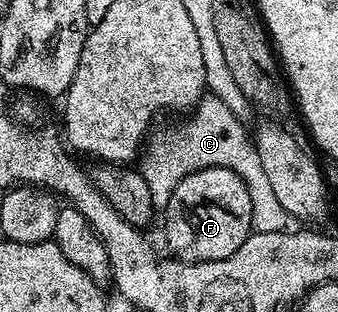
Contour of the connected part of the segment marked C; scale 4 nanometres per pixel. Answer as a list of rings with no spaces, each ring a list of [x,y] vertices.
[[[212,95],[202,96],[192,110],[191,116],[193,118],[186,125],[179,126],[174,133],[165,133],[162,137],[155,138],[153,142],[150,140],[140,154],[139,172],[151,191],[154,206],[165,206],[169,202],[169,196],[173,194],[173,189],[183,179],[187,179],[187,175],[207,167],[227,167],[235,171],[239,179],[243,179],[247,195],[251,195],[253,232],[284,230],[288,226],[285,224],[290,224],[291,218],[287,211],[283,211],[271,182],[267,180],[263,163],[259,163],[259,155],[250,134],[248,132],[245,134],[246,122],[239,120],[229,110],[227,103],[223,103],[223,99]]]

